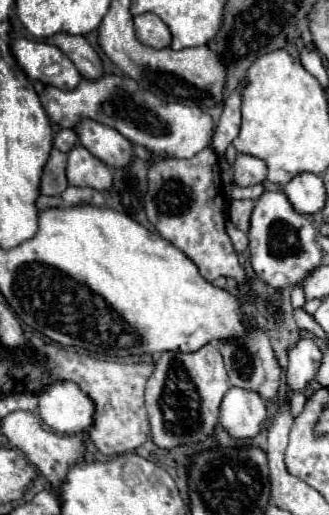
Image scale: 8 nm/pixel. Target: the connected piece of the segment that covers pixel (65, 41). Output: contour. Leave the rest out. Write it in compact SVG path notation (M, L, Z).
M57 33L47 39L47 43L57 45L79 69L79 73L89 79L97 81L99 77L105 75L105 69L101 65L99 55L93 51L93 47L87 43L85 37L81 35L67 35L67 33Z

